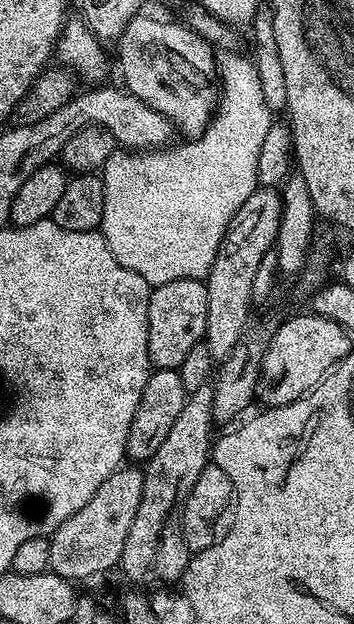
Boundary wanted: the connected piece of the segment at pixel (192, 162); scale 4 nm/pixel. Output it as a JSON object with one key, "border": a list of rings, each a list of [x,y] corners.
{"border":[[[232,53],[219,58],[218,75],[223,83],[222,100],[212,124],[202,136],[185,140],[185,145],[173,144],[151,151],[117,151],[110,155],[102,170],[104,206],[99,232],[104,234],[114,259],[134,271],[134,275],[142,275],[153,287],[178,279],[204,281],[228,236],[234,215],[258,187],[258,155],[266,140],[266,131],[274,123],[274,113],[263,98],[258,67],[247,56]]]}

